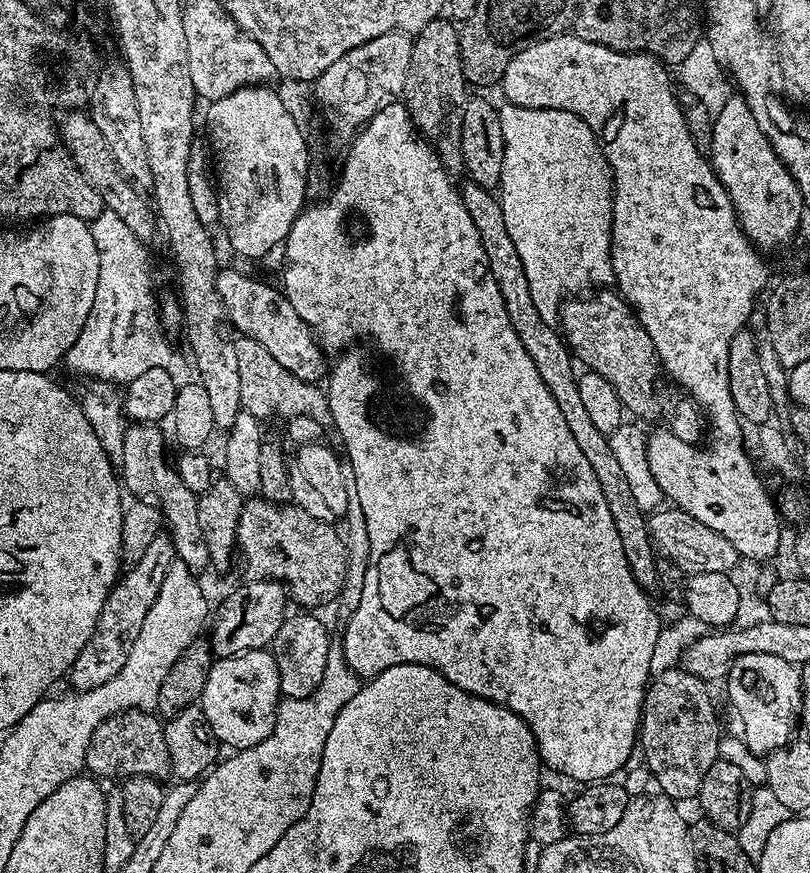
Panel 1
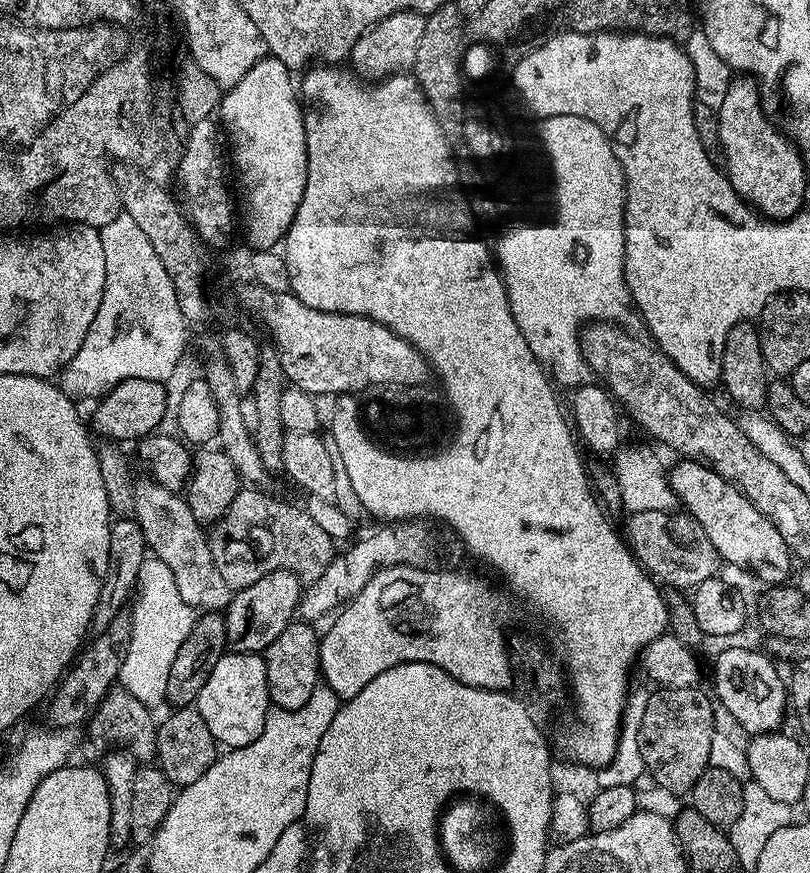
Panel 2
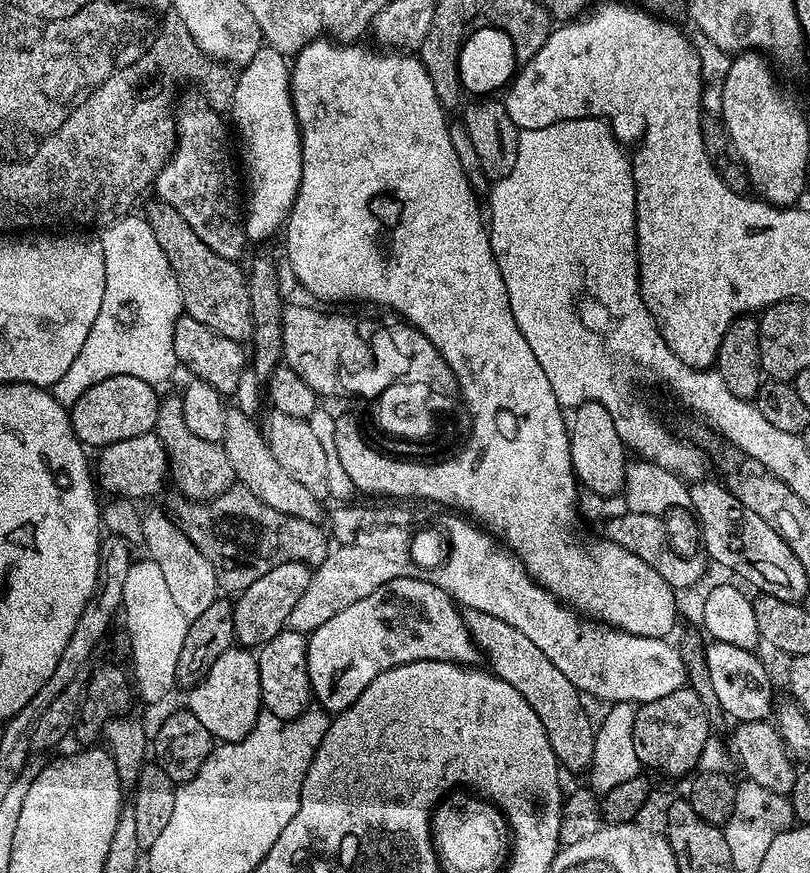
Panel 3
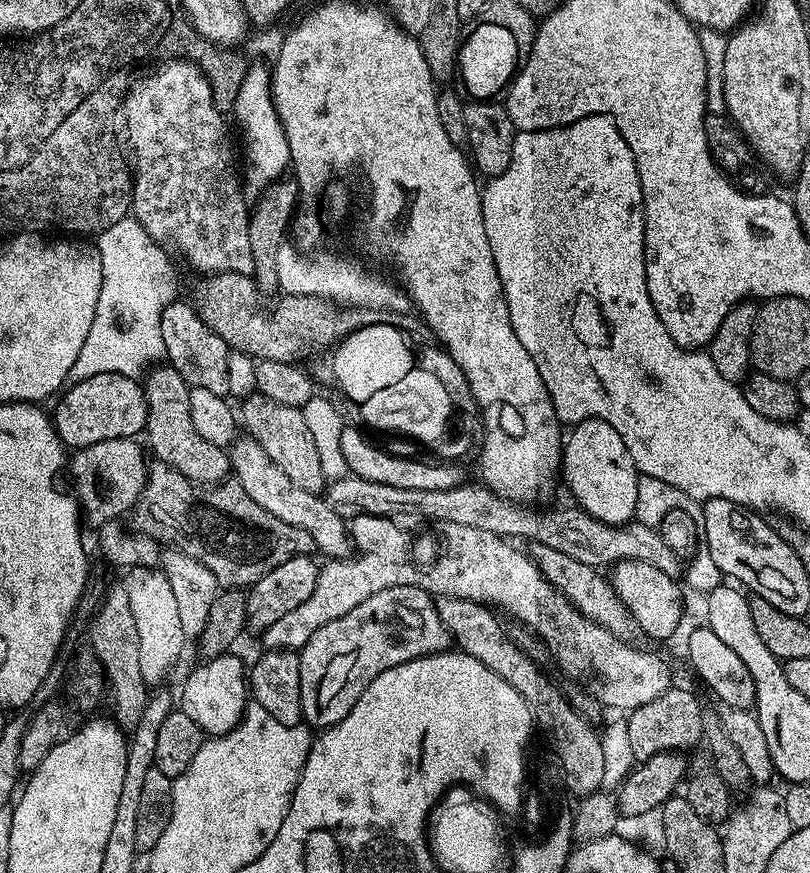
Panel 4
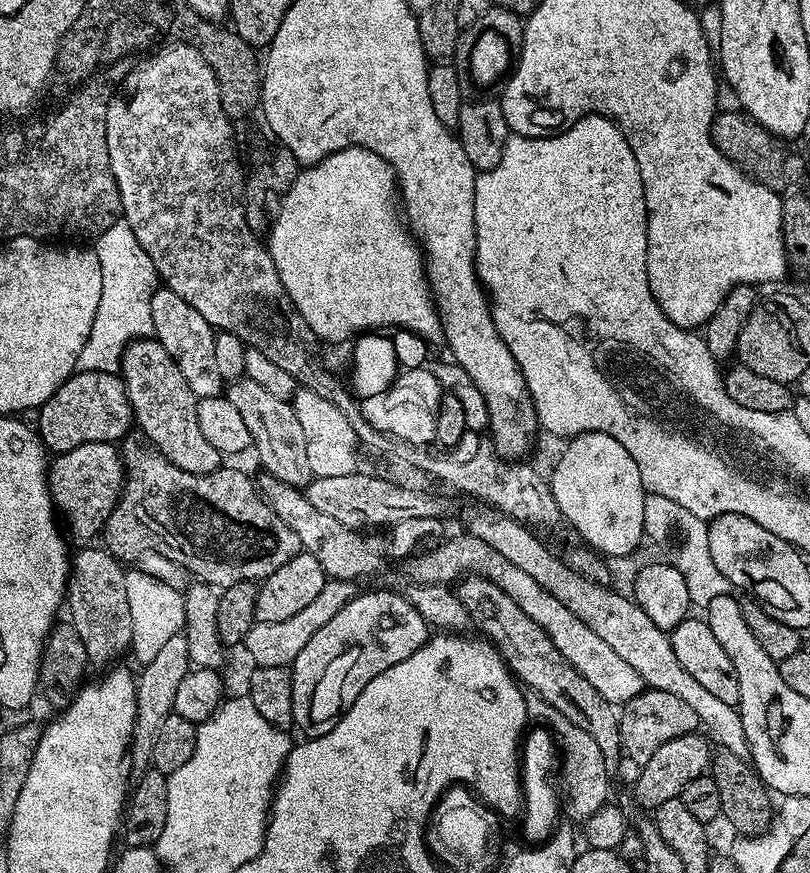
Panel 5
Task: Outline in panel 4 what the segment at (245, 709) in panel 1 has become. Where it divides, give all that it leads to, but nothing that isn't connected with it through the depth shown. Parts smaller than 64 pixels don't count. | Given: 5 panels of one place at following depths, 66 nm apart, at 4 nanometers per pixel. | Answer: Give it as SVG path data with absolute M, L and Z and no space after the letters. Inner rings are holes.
M225 654L216 657L214 662L200 662L200 665L184 680L184 689L178 692L179 711L186 714L209 737L221 736L230 730L234 730L244 716L244 709L250 703L250 680L246 675L246 664L233 654Z

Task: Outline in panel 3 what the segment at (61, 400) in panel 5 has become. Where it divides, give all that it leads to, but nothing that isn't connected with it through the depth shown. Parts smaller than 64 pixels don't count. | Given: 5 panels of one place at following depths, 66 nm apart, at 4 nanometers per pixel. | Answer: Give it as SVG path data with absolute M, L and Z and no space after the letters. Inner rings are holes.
M118 374L106 378L104 382L98 382L70 407L74 434L81 444L99 450L107 444L122 442L126 438L138 438L138 434L153 431L162 399L161 393L156 392L159 391L150 382L128 374Z

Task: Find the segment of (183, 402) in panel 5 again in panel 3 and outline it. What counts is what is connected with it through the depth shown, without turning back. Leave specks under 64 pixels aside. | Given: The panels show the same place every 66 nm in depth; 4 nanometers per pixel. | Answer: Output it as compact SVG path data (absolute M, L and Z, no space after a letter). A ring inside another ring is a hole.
M165 395L161 399L154 431L168 455L171 483L176 483L176 488L180 491L177 493L181 497L194 501L215 500L237 483L234 469L230 466L230 458L226 458L223 443L206 442L206 438L198 438L198 434L193 434L186 427L179 395Z

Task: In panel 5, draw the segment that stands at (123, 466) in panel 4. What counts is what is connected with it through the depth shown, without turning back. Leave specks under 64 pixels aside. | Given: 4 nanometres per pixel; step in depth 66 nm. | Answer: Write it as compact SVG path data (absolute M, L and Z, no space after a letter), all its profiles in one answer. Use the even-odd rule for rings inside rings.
M86 442L82 446L74 446L74 450L70 450L69 452L59 453L59 455L57 455L55 459L53 459L51 463L49 463L48 489L50 490L50 494L52 495L52 502L57 513L59 513L59 515L62 517L63 523L66 525L66 528L67 528L66 523L68 523L68 528L70 531L72 531L72 536L74 539L84 540L80 542L92 542L92 541L95 541L95 540L92 540L95 538L95 536L97 539L97 537L99 537L101 533L103 533L104 523L106 523L108 519L110 518L110 514L114 510L114 506L117 504L118 501L120 501L121 492L124 491L125 475L126 473L124 470L124 457L122 455L121 449L117 447L115 443L112 443L112 442Z

